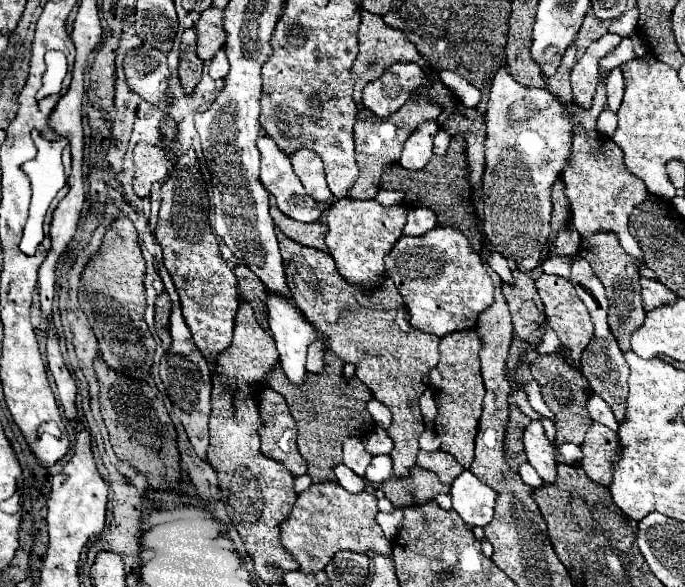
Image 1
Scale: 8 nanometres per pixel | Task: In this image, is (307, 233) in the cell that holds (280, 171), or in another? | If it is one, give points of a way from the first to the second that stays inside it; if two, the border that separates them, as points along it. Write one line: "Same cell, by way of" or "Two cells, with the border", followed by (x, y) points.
Two cells, with the border (270, 195), (274, 196), (277, 206), (283, 214), (293, 218), (293, 220), (304, 223)

